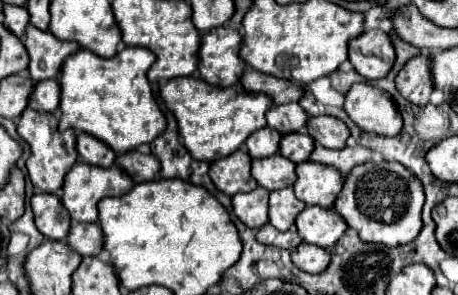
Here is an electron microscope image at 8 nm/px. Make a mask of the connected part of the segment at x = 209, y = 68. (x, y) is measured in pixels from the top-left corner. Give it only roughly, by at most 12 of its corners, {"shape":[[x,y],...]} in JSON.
{"shape":[[227,25],[201,35],[199,77],[215,87],[243,73],[239,31]]}

